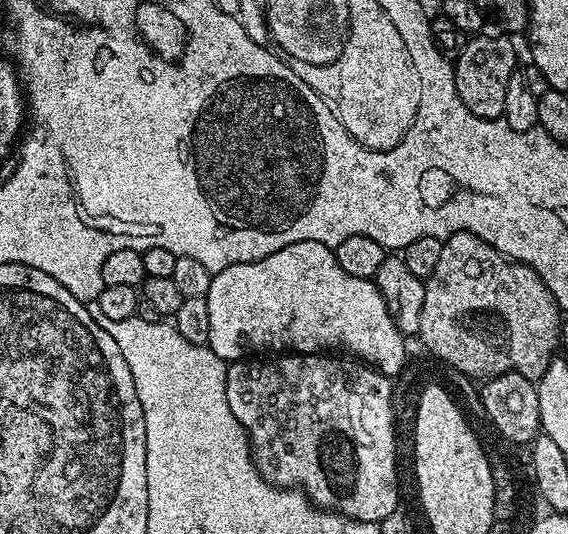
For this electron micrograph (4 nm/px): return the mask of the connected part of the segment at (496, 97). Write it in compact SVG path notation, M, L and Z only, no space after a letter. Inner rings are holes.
M488 33L469 37L460 47L454 58L454 84L458 88L458 96L462 96L462 104L466 104L474 116L500 120L506 108L506 88L510 84L510 76L518 70L516 46L508 39L511 37L507 33Z

